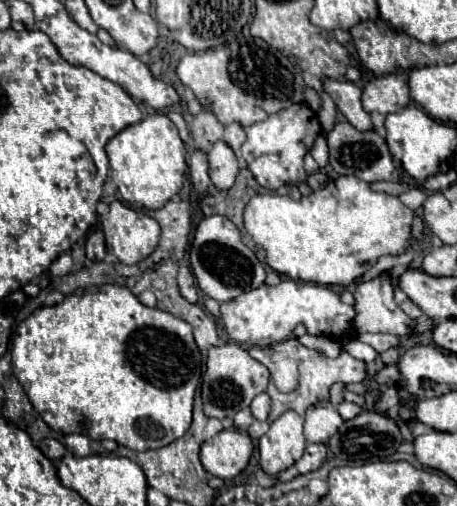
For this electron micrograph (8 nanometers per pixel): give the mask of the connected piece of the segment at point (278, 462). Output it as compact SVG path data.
M287 411L277 421L273 421L269 431L259 439L259 463L271 477L299 461L303 451L303 417L293 411Z

